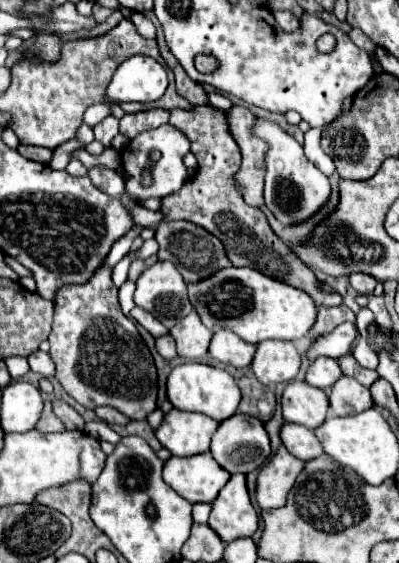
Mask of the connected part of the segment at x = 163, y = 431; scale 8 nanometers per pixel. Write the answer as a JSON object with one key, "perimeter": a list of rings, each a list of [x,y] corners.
{"perimeter":[[[173,408],[157,428],[157,438],[175,456],[195,456],[209,450],[217,426],[219,422],[205,414]]]}

